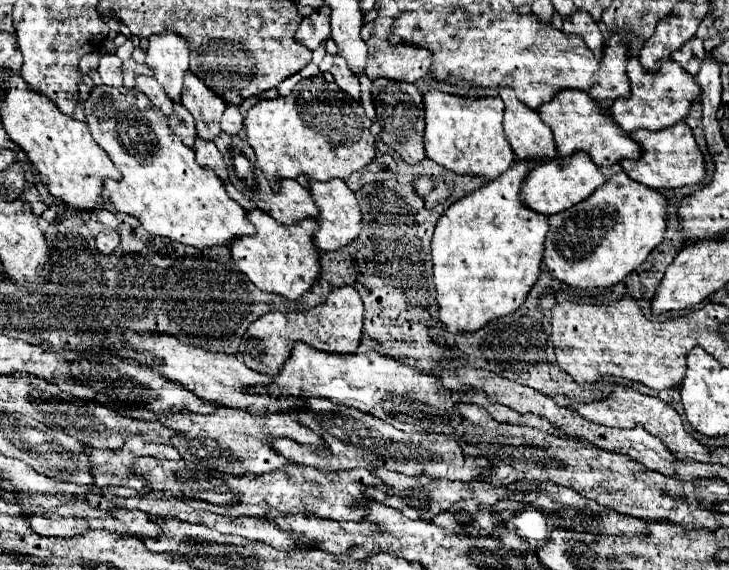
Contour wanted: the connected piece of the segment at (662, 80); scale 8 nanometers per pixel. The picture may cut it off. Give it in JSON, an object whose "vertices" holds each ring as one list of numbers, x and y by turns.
{"vertices":[[631,56,629,66,627,66,627,76,629,76,629,84,631,84,629,98,617,98,611,106,613,122,623,132,633,132,633,130,639,130,639,128,663,130,663,128,673,126,675,122,679,122,687,116,693,100,697,100,697,96,701,92,699,86,695,84,695,78,691,74,687,74,673,60,665,62,659,72,647,72,639,64,637,56]]}

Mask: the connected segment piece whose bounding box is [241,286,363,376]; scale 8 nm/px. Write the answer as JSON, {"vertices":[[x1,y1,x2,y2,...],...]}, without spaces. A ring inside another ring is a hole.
{"vertices":[[343,286,329,294,327,304,319,304,309,312,295,312,295,310,281,310,281,312,269,312,261,316,257,322,253,322,245,334,245,340,241,340,241,354,243,362,261,374,275,376,279,374,281,366,291,356,295,342,305,342,321,352,331,354,355,354,363,338,363,302,355,288]]}

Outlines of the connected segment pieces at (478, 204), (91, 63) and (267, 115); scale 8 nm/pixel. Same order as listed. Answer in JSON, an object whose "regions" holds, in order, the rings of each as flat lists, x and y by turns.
{"regions":[[[521,162,521,172,517,172,515,164,493,182,457,200,437,222,431,240,433,282,439,322,451,334,477,332,491,320,515,312,537,282,549,222,547,216,525,208,517,192,533,166,535,162]],[[89,52,89,54,85,54,85,56,81,58,81,62,79,62,81,72,89,76,93,70,97,70,97,66,99,66,99,58,101,58,99,52]],[[323,78,299,82,293,94,285,98,259,100,249,110,243,128,249,146,255,150,257,164,273,184,285,178,295,180,301,174,347,180,377,156,371,120,365,116,361,102,349,98,335,82,325,82]]]}

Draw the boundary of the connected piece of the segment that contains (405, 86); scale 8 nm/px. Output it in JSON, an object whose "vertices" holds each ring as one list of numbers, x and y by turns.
{"vertices":[[375,80,373,102,377,108,377,122,381,126,381,140,393,148,403,162,419,164,427,158,423,148,423,94,415,84,395,82,395,80]]}

